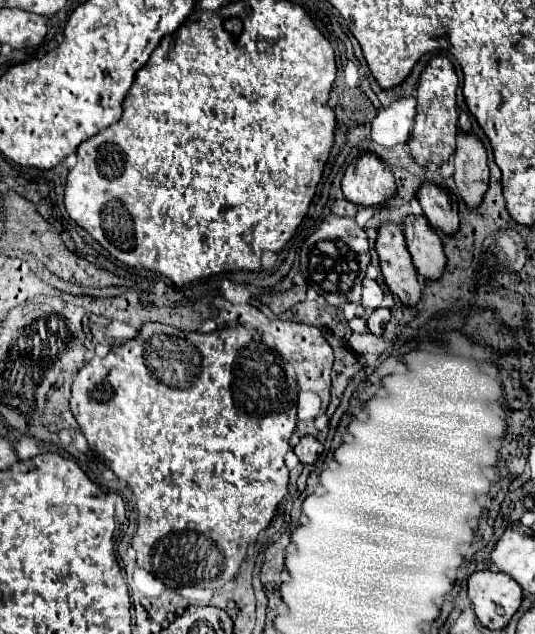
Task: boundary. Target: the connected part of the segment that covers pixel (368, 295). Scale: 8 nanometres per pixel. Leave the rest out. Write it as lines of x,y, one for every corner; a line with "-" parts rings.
364,279
362,307
366,307
366,309
374,311
374,309
378,309
378,307
380,307
382,299
384,299
384,291
382,291
382,287
380,287
376,281
372,281
372,279

